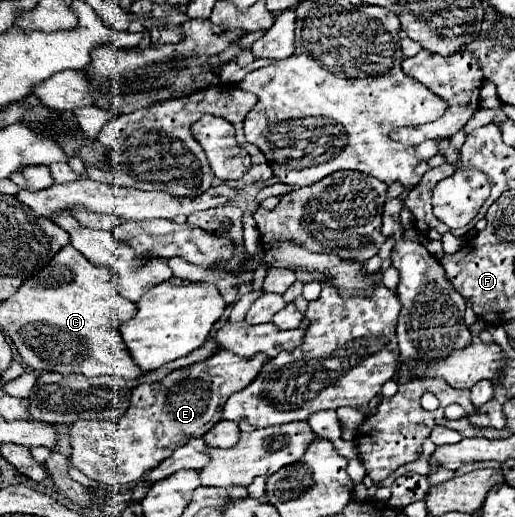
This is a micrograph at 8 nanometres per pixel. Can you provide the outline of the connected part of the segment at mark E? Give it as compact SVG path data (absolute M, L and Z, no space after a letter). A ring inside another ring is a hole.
M218 350L202 362L166 374L160 382L146 384L146 400L144 384L136 386L126 414L116 422L78 420L70 426L72 464L88 478L106 486L130 484L144 478L148 470L166 460L178 446L186 444L190 438L204 436L220 422L226 398L246 388L266 358L266 354L240 358L226 350Z

